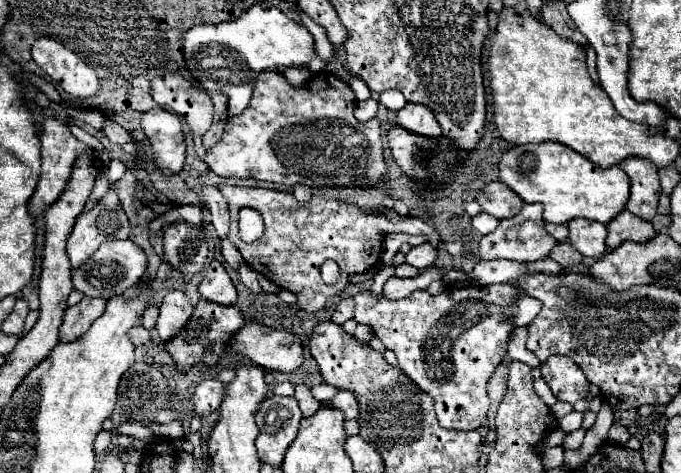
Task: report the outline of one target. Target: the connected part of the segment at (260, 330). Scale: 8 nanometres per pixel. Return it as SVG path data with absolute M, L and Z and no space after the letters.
M247 323L237 331L229 349L239 357L247 357L259 367L293 373L303 365L303 343L291 331L277 331L259 323Z

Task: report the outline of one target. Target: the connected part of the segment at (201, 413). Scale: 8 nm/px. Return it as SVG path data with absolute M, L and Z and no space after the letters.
M207 379L207 381L201 381L193 393L193 411L197 417L205 417L213 411L219 409L219 405L213 405L213 395L219 399L219 395L223 397L223 391L225 391L225 383L219 383L219 381L213 381L213 379Z

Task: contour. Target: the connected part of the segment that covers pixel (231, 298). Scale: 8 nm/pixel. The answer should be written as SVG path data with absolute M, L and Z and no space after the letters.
M211 261L203 273L203 281L199 285L199 295L207 301L213 303L223 303L223 305L235 305L237 301L237 291L235 285L225 271L225 267L219 261Z

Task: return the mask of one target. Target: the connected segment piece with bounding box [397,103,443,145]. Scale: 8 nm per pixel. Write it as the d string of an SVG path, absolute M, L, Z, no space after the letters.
M407 103L397 113L397 125L401 125L403 129L407 129L409 133L433 139L435 145L441 143L443 135L441 135L439 123L437 123L435 115L431 113L431 109L423 107L423 105L411 105L411 103Z

